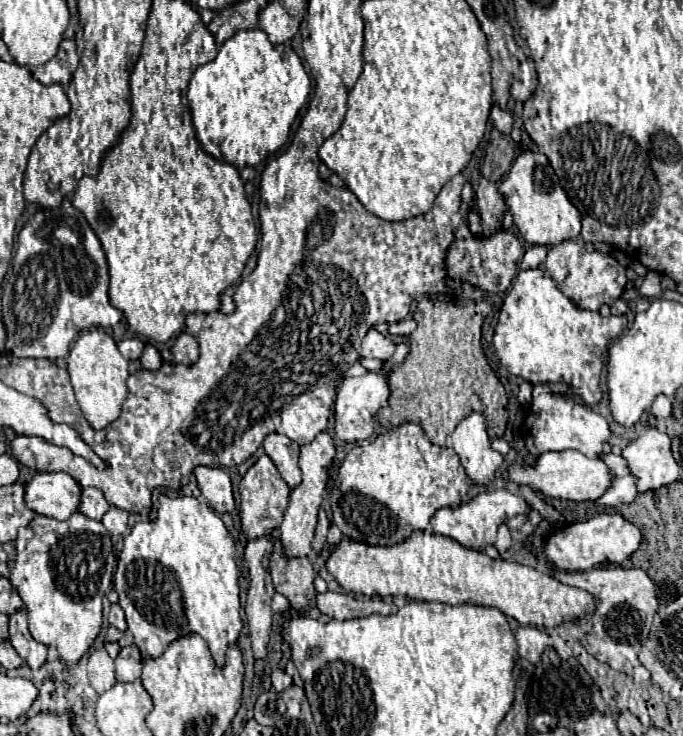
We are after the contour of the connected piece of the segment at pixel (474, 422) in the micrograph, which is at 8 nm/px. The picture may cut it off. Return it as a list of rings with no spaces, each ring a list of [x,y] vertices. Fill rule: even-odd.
[[[480,413],[468,415],[464,421],[458,423],[450,437],[468,479],[476,485],[490,485],[496,471],[502,467],[504,457],[492,449],[484,417]]]

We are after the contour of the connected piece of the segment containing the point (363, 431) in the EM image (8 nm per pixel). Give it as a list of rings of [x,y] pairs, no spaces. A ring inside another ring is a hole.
[[[366,373],[362,377],[344,377],[342,385],[338,387],[338,397],[334,405],[334,415],[336,415],[336,437],[350,443],[350,441],[364,441],[374,433],[374,423],[376,423],[376,413],[380,407],[388,405],[390,397],[390,387],[384,375],[380,373]]]

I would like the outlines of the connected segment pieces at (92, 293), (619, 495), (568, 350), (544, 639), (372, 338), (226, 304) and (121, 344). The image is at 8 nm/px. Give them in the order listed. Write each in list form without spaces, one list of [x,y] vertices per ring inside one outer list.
[[[64,199],[58,209],[38,211],[20,231],[12,277],[4,287],[2,305],[4,325],[8,329],[6,349],[12,351],[16,357],[64,357],[70,351],[70,343],[82,331],[94,327],[114,327],[122,319],[122,311],[112,307],[108,299],[108,263],[104,249],[82,211],[74,209],[70,199]]]
[[[626,475],[626,477],[614,479],[612,487],[608,489],[608,493],[604,493],[604,497],[600,497],[598,503],[604,505],[604,507],[620,507],[624,503],[632,503],[636,499],[636,495],[638,495],[636,477]]]
[[[536,267],[520,271],[504,297],[494,329],[494,349],[500,363],[512,375],[526,379],[532,385],[566,383],[568,393],[582,397],[588,407],[594,407],[602,399],[602,355],[608,349],[608,343],[619,337],[627,325],[625,315],[602,317],[600,313],[576,309],[546,271]]]
[[[518,627],[516,641],[518,641],[518,655],[530,663],[538,663],[540,655],[548,647],[550,637],[536,627]]]
[[[374,327],[366,333],[364,341],[362,341],[362,357],[374,357],[374,359],[382,359],[388,361],[396,351],[396,343],[388,337],[384,337],[382,333],[378,333]]]
[[[228,287],[222,291],[220,295],[220,311],[222,313],[232,313],[234,311],[234,301],[232,301],[232,293],[236,291],[236,287]]]
[[[138,337],[118,341],[118,349],[120,349],[120,353],[122,353],[126,359],[132,359],[132,361],[140,359],[140,355],[142,355],[142,347],[144,347],[144,343],[142,343]]]

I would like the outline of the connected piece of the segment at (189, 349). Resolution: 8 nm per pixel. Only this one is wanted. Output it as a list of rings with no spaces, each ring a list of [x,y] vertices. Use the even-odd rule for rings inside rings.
[[[180,333],[176,339],[174,339],[174,345],[172,345],[172,355],[174,355],[174,361],[176,363],[182,363],[182,365],[190,365],[198,359],[198,343],[192,335],[188,333]]]

